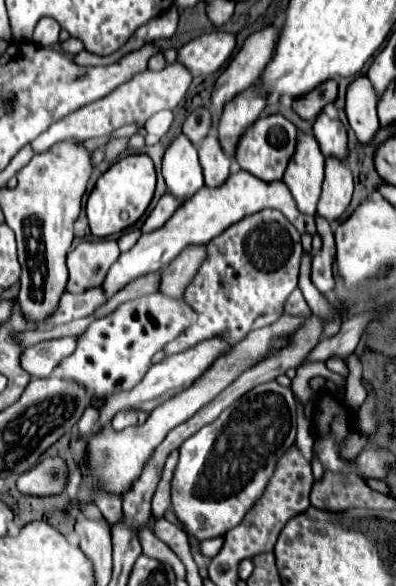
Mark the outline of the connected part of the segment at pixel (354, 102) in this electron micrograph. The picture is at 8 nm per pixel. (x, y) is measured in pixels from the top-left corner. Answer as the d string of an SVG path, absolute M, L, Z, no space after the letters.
M359 75L353 79L347 87L347 119L351 129L355 131L357 139L361 143L371 141L371 137L379 129L379 119L377 119L377 95L371 85L371 81L365 75Z

